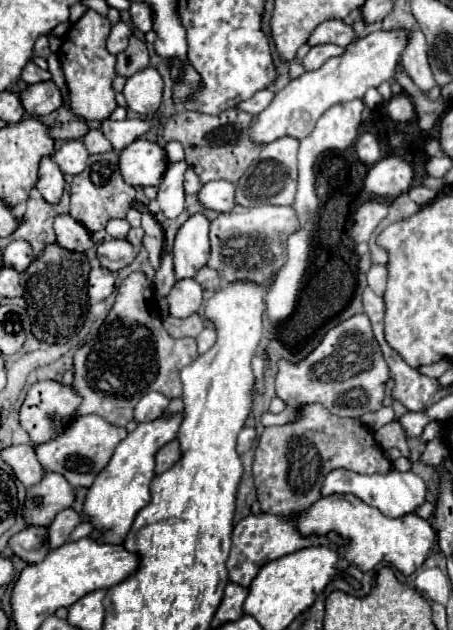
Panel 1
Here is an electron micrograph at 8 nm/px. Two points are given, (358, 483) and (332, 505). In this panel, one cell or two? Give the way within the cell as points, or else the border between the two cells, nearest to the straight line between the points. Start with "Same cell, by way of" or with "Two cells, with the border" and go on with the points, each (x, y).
Two cells, with the border (320, 497), (332, 496), (333, 494), (352, 494), (357, 496), (359, 500), (363, 500), (365, 504), (377, 508), (377, 510), (384, 514)

